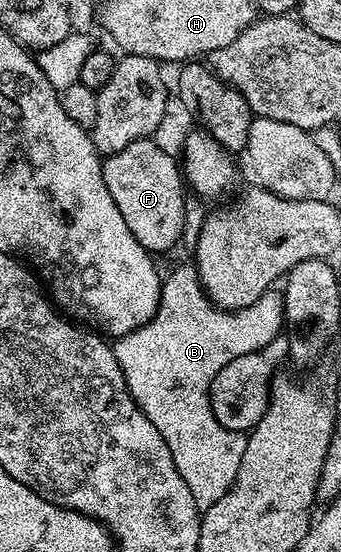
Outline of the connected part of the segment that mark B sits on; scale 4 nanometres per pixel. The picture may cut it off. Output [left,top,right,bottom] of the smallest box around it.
[111,261,285,513]

